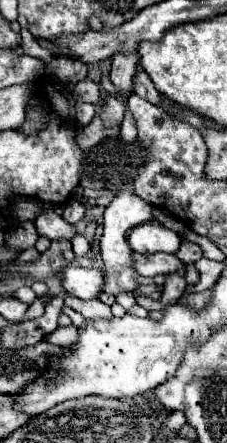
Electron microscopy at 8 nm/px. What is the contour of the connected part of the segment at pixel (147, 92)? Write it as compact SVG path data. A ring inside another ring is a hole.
M138 71L134 77L134 93L148 99L154 105L158 105L158 101L160 101L160 93L156 91L154 83L150 81L150 77L144 71Z

